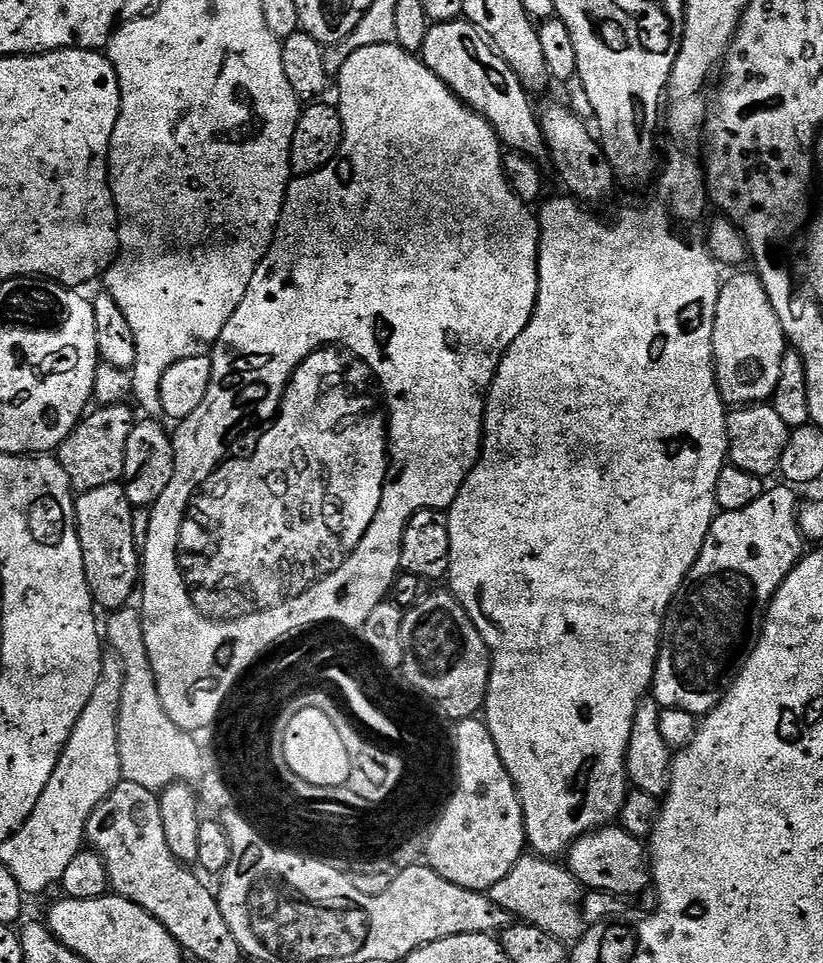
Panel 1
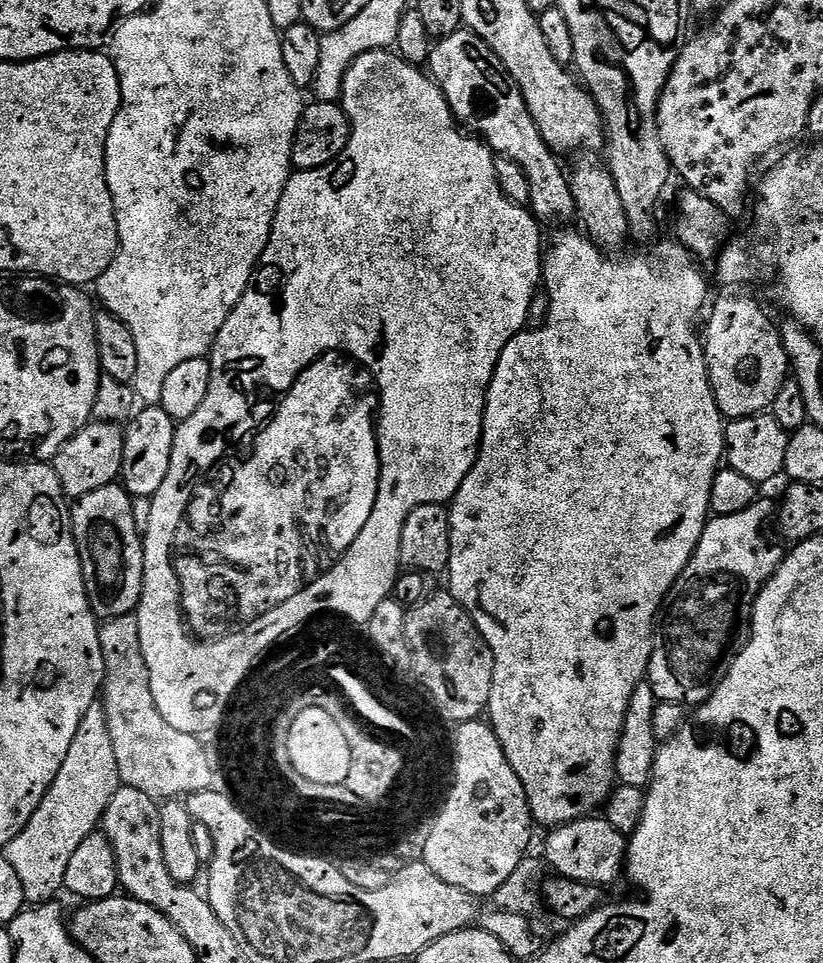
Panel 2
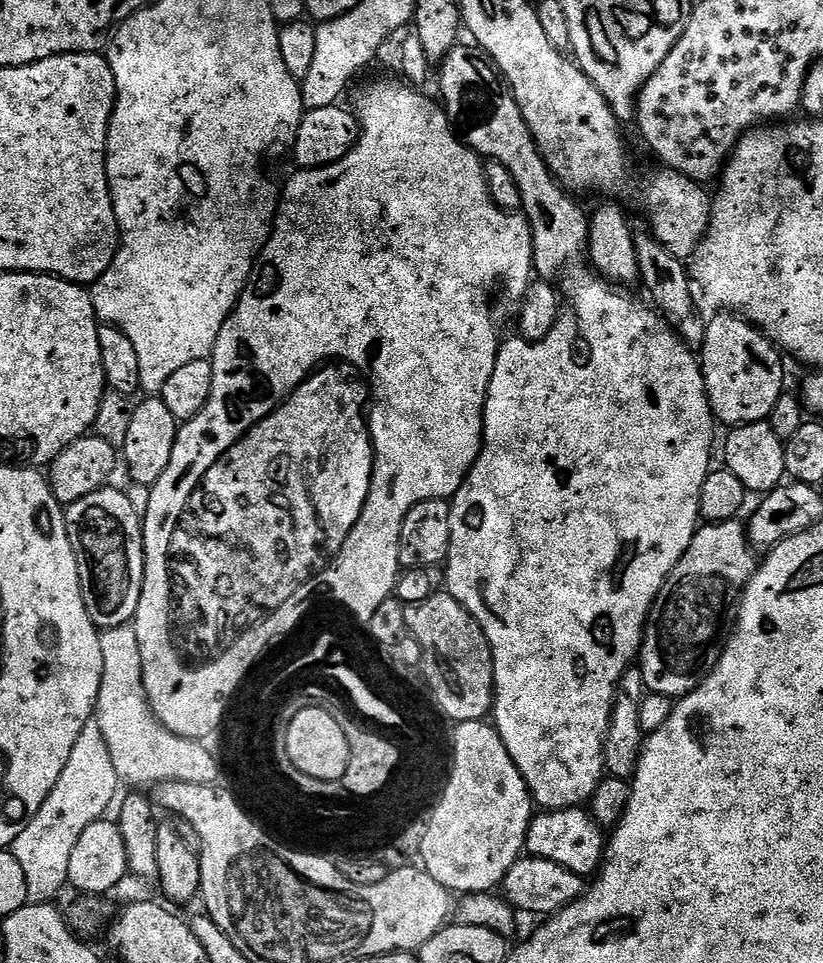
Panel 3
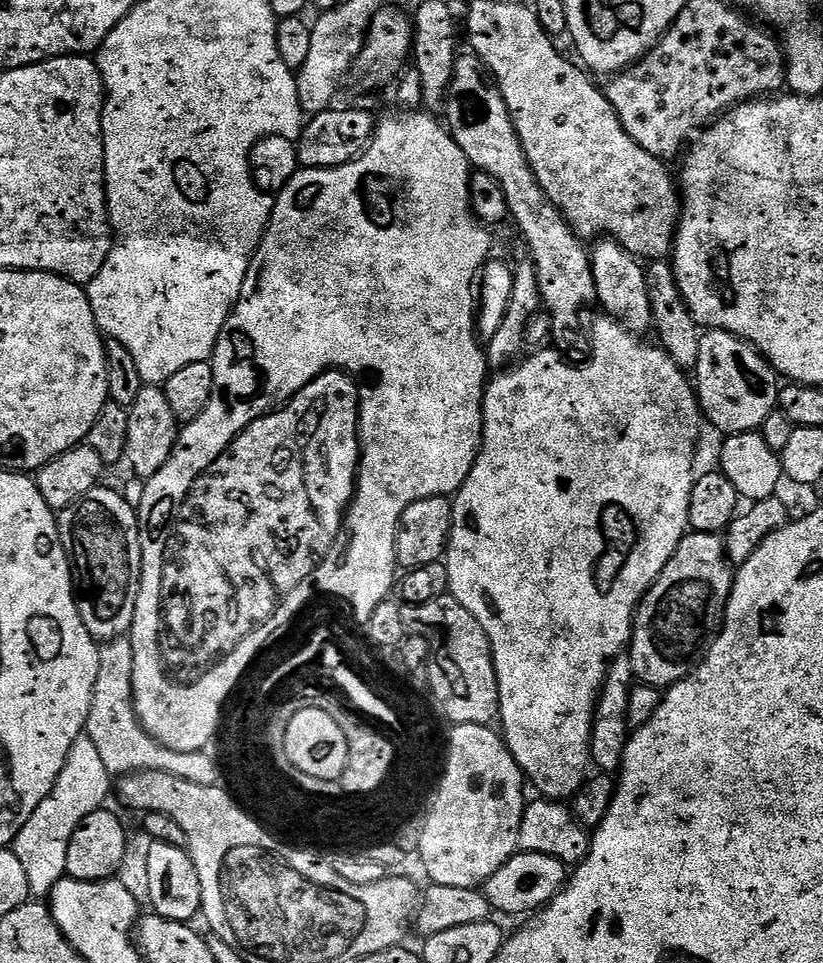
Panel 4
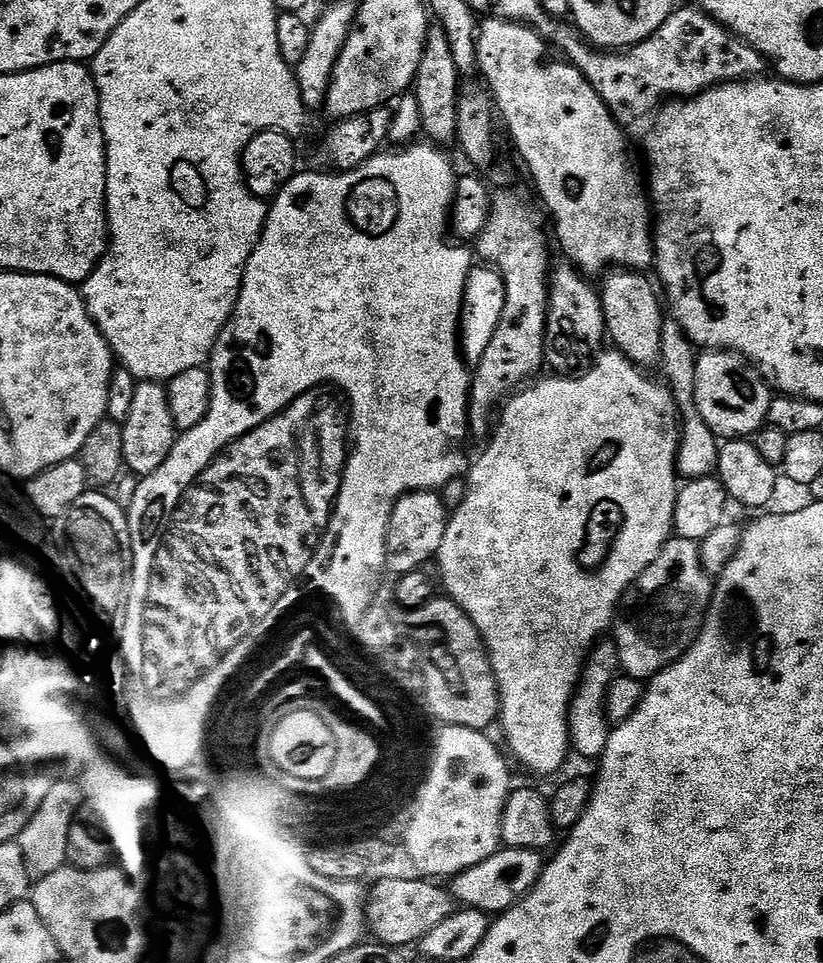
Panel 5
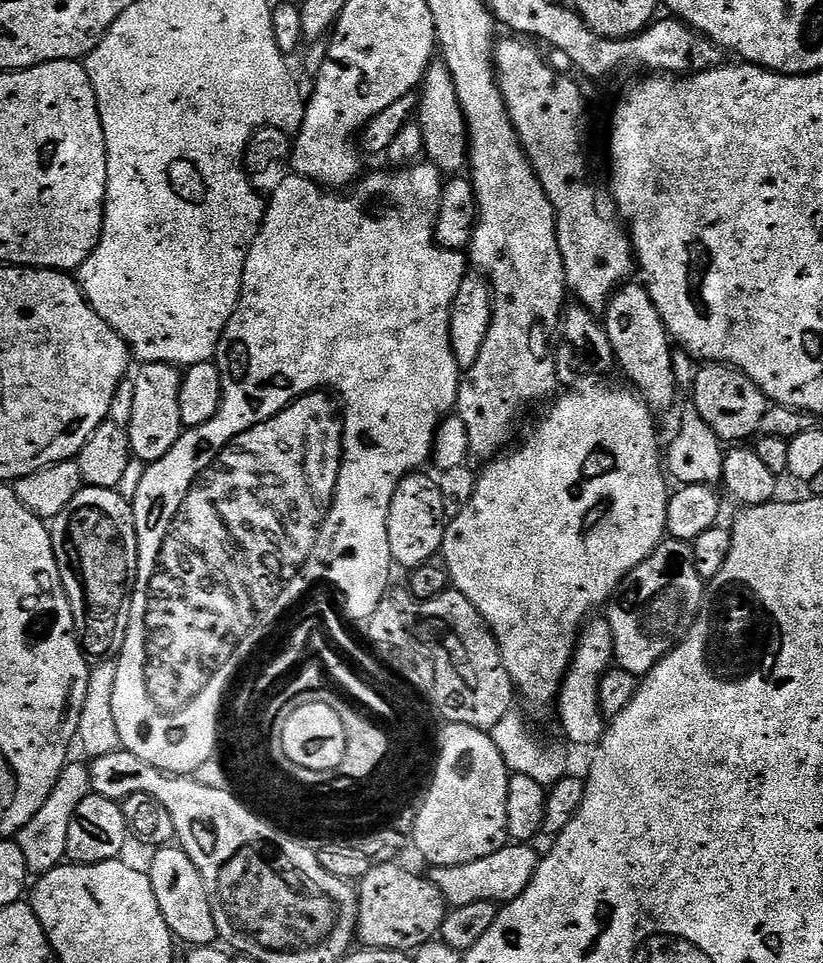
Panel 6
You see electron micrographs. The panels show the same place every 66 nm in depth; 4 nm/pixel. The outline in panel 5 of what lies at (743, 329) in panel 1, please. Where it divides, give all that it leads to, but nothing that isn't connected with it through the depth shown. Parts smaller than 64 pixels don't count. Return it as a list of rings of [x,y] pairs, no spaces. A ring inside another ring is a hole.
[[[704,350],[696,357],[694,394],[702,422],[710,426],[717,438],[725,441],[755,437],[768,424],[768,411],[774,392],[760,369],[739,352]]]

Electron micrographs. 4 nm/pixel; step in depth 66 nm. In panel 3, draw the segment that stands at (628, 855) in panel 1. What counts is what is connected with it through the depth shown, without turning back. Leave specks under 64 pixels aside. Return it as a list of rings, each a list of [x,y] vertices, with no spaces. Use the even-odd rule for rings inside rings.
[[[583,807],[544,810],[532,817],[532,824],[528,828],[527,855],[558,862],[566,870],[588,878],[599,869],[605,851],[605,829],[601,828]]]

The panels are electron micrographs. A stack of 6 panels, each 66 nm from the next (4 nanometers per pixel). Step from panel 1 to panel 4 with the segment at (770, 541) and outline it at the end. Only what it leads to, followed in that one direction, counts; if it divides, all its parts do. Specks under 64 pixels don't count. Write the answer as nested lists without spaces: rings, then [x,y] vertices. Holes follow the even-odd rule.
[[[689,531],[683,538],[682,542],[678,542],[678,550],[674,554],[674,558],[670,558],[670,562],[666,562],[666,566],[662,570],[662,574],[652,583],[650,590],[640,600],[639,606],[636,607],[636,617],[632,619],[632,642],[630,645],[630,663],[633,670],[636,671],[636,680],[641,684],[648,684],[652,688],[667,690],[680,680],[684,680],[687,676],[691,676],[698,661],[702,656],[702,648],[696,644],[707,645],[716,639],[721,627],[724,608],[728,605],[728,599],[732,593],[732,581],[734,579],[734,568],[730,563],[729,557],[726,555],[726,540],[723,535],[715,532],[694,532]]]

